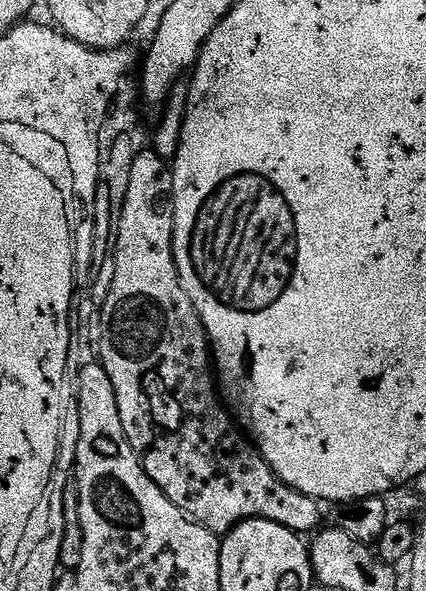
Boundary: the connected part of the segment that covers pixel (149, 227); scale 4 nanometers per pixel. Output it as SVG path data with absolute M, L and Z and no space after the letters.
M154 150L139 151L132 162L128 175L128 190L116 216L116 235L112 240L114 248L114 281L110 284L110 293L106 296L106 305L102 308L102 369L112 378L112 390L116 390L116 406L120 406L120 422L124 422L124 434L132 446L132 450L142 462L142 468L156 482L156 486L172 503L190 519L204 526L215 534L225 534L233 530L243 520L271 520L288 530L299 534L313 533L319 527L319 501L305 496L294 488L289 488L268 466L268 462L254 447L253 443L232 423L232 416L224 407L219 393L216 391L216 376L212 371L212 349L206 335L206 327L198 317L198 311L192 306L188 294L184 294L182 283L178 280L178 271L174 261L174 177L169 163Z

